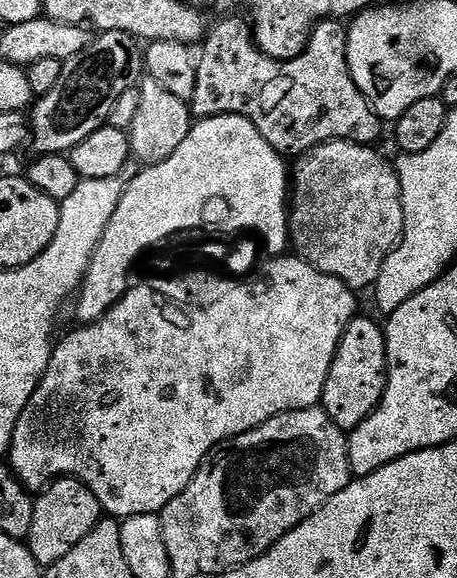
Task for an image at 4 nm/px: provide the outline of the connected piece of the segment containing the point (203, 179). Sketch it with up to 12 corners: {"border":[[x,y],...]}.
{"border":[[247,118],[198,119],[140,170],[95,250],[78,321],[176,232],[290,247],[291,172]]}

